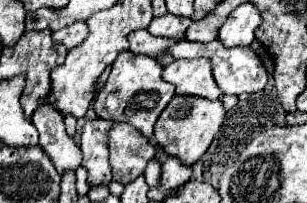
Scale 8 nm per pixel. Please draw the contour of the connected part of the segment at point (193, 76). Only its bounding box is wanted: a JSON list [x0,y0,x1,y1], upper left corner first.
[163,58,223,100]

